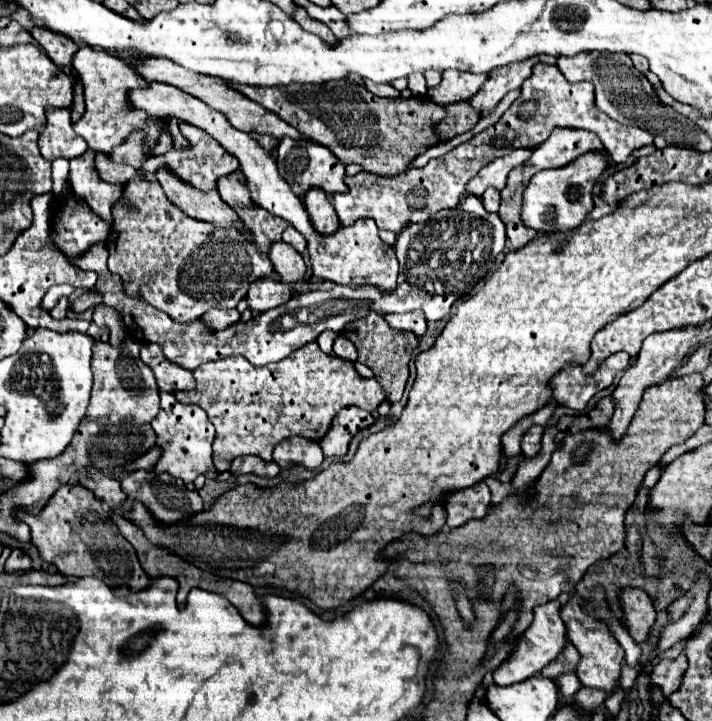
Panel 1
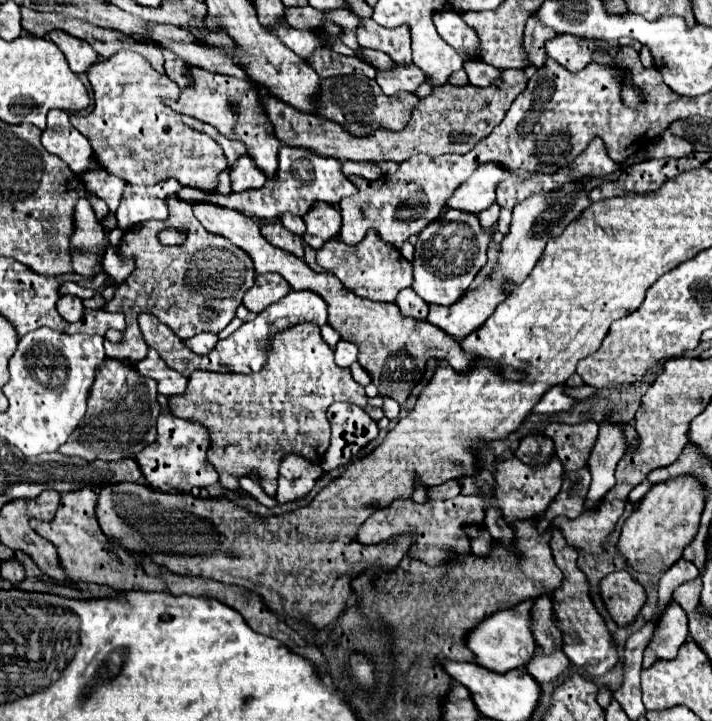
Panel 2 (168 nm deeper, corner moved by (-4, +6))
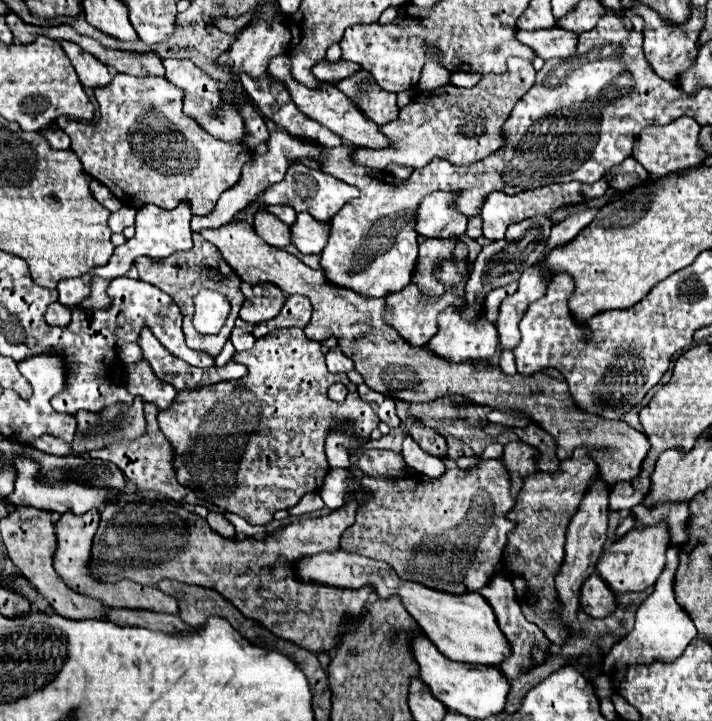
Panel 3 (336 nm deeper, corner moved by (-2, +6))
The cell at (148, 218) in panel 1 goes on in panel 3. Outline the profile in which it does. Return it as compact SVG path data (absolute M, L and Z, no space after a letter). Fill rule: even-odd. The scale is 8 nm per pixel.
M193 234L193 242L195 246L187 252L181 252L181 254L171 254L169 258L163 258L163 260L155 260L155 258L139 258L135 262L137 270L139 270L139 280L143 282L149 282L153 286L157 286L159 290L163 290L165 294L169 294L175 304L181 308L181 314L183 314L183 334L185 334L185 340L187 340L187 346L193 348L193 350L201 350L201 352L207 352L209 356L217 358L227 342L227 338L231 336L231 330L233 330L233 324L235 320L239 318L239 310L241 310L241 304L243 304L243 294L241 294L241 278L237 276L235 270L231 270L231 266L219 256L219 250L215 250L207 240L203 240L201 234ZM201 288L211 288L211 290L217 290L221 292L223 296L227 296L229 304L231 304L231 314L227 318L227 324L225 328L215 334L215 336L203 336L199 334L191 320L193 320L193 296L201 290Z

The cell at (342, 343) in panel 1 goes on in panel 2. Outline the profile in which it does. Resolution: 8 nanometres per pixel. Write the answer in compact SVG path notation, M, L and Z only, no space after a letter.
M339 340L339 344L335 346L335 362L343 368L351 366L357 360L357 354L359 354L357 344L353 344L349 340Z

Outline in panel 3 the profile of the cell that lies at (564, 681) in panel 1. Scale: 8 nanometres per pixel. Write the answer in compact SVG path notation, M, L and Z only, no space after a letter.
M497 572L497 574L495 574L495 580L491 580L491 584L489 584L487 588L483 588L483 592L479 592L479 594L481 594L481 596L489 602L489 606L493 608L495 620L497 620L497 624L499 624L499 630L507 636L507 642L509 642L509 646L511 646L511 656L509 656L507 660L503 660L501 664L497 664L497 666L499 666L501 672L505 672L503 676L507 676L509 682L513 682L513 680L517 680L519 676L523 676L523 674L527 674L527 672L531 670L531 660L527 660L527 656L531 656L533 644L543 644L543 648L549 648L551 644L549 644L549 640L543 636L543 632L541 632L535 624L531 624L531 622L527 622L527 620L523 618L521 606L519 606L519 602L517 602L515 590L513 590L513 584L511 584L507 578L503 578L501 572Z

